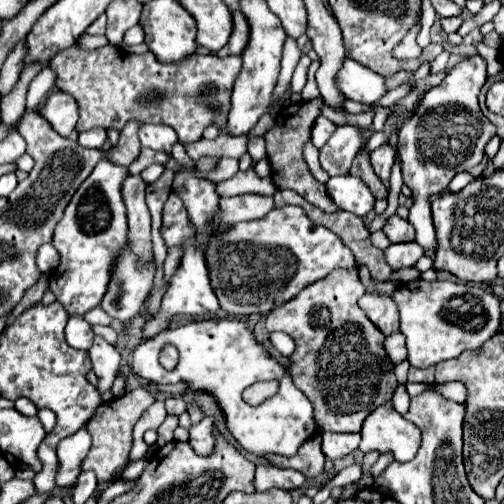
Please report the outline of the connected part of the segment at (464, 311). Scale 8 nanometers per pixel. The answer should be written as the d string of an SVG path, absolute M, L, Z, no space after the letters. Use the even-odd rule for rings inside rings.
M414 280L412 284L400 286L392 298L400 308L400 332L406 336L408 360L416 368L436 366L440 360L456 358L464 350L480 348L500 328L500 300L480 286ZM450 300L464 300L464 304L450 312Z

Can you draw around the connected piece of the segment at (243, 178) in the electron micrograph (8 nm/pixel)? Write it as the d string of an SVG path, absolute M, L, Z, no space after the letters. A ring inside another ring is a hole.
M254 168L246 172L236 172L232 178L216 184L218 196L236 196L236 194L260 194L260 196L274 196L276 186L270 176L260 178Z

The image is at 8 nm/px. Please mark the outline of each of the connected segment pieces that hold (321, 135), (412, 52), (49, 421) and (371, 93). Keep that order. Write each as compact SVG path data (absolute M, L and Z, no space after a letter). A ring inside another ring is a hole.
M320 116L312 128L312 144L320 150L326 142L328 142L328 136L332 136L332 132L336 130L336 124L324 116Z
M420 22L416 26L412 26L412 30L404 36L404 42L394 48L394 58L398 58L398 60L414 60L414 58L418 58L422 54L422 48L416 44L418 32L420 32Z
M47 408L39 409L38 410L38 418L42 420L42 424L44 424L44 429L46 432L51 432L56 425L56 415L55 413Z
M350 58L344 60L338 84L340 90L346 94L346 98L366 104L376 104L388 92L384 78L380 74L372 72L370 68L364 68L362 64L356 64Z

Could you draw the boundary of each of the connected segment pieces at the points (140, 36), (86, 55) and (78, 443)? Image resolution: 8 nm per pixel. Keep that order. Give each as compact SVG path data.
M136 24L128 30L128 36L124 36L124 44L132 46L132 44L142 44L142 42L144 42L144 30L140 24Z
M74 44L60 52L60 56L54 56L50 66L58 74L56 88L72 94L80 106L78 132L90 128L114 128L120 132L130 120L140 124L166 124L176 130L178 142L186 146L200 140L202 132L212 124L220 130L226 128L232 84L234 76L240 74L242 58L192 54L182 62L162 64L150 52L136 56L112 46L86 52Z
M82 428L76 436L70 436L68 440L60 442L58 456L60 456L60 476L58 476L58 488L74 486L76 478L82 472L82 460L86 458L90 450L90 436L86 428Z

